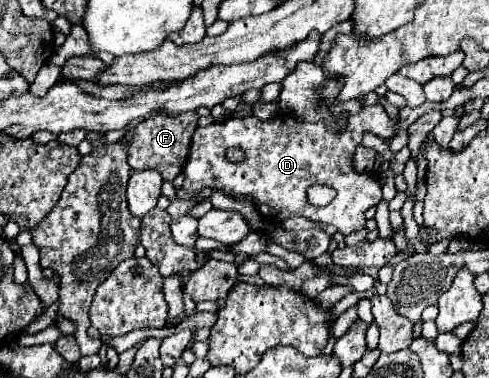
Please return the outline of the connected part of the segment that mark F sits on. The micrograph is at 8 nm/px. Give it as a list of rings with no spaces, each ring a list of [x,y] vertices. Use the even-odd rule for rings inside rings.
[[[184,112],[180,116],[150,116],[144,122],[140,122],[136,128],[128,130],[122,142],[128,146],[130,168],[132,170],[152,168],[158,170],[164,180],[174,180],[184,170],[196,122],[198,122],[196,112]]]

